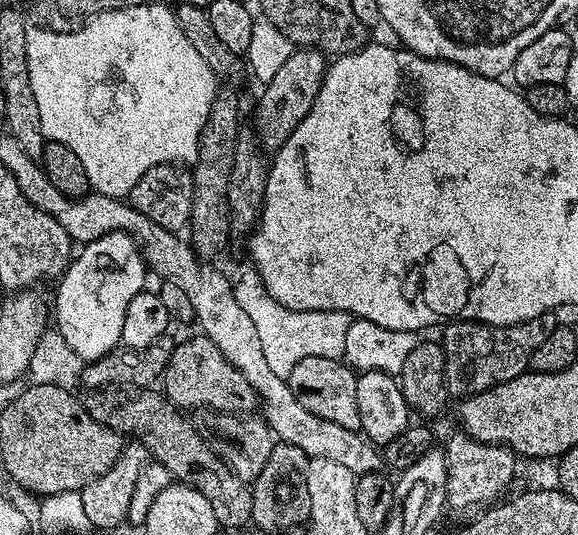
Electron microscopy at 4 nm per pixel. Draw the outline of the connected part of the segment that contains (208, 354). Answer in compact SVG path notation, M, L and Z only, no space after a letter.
M194 333L194 338L186 342L178 341L173 347L173 355L169 357L168 367L163 375L163 393L178 410L190 412L189 410L201 410L204 406L210 406L221 414L241 414L244 410L258 409L259 399L251 384L219 352L215 344L206 334Z

